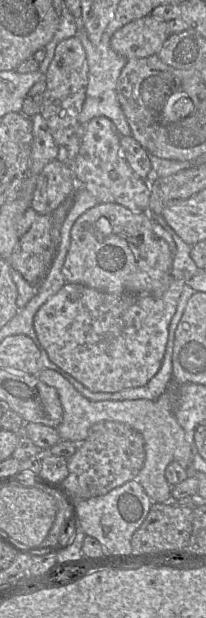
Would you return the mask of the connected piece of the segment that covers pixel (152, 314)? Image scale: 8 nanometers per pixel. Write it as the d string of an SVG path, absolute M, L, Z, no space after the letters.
M173 279L161 296L154 296L113 295L85 285L66 283L38 309L33 320L34 329L50 360L90 391L113 393L141 387L146 385L161 367L168 341L169 324L185 284L185 280Z

